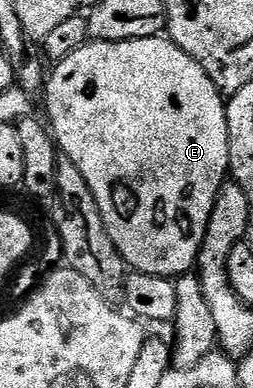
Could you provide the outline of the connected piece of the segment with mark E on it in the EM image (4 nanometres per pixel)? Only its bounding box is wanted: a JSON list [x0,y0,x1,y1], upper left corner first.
[46,36,229,279]

